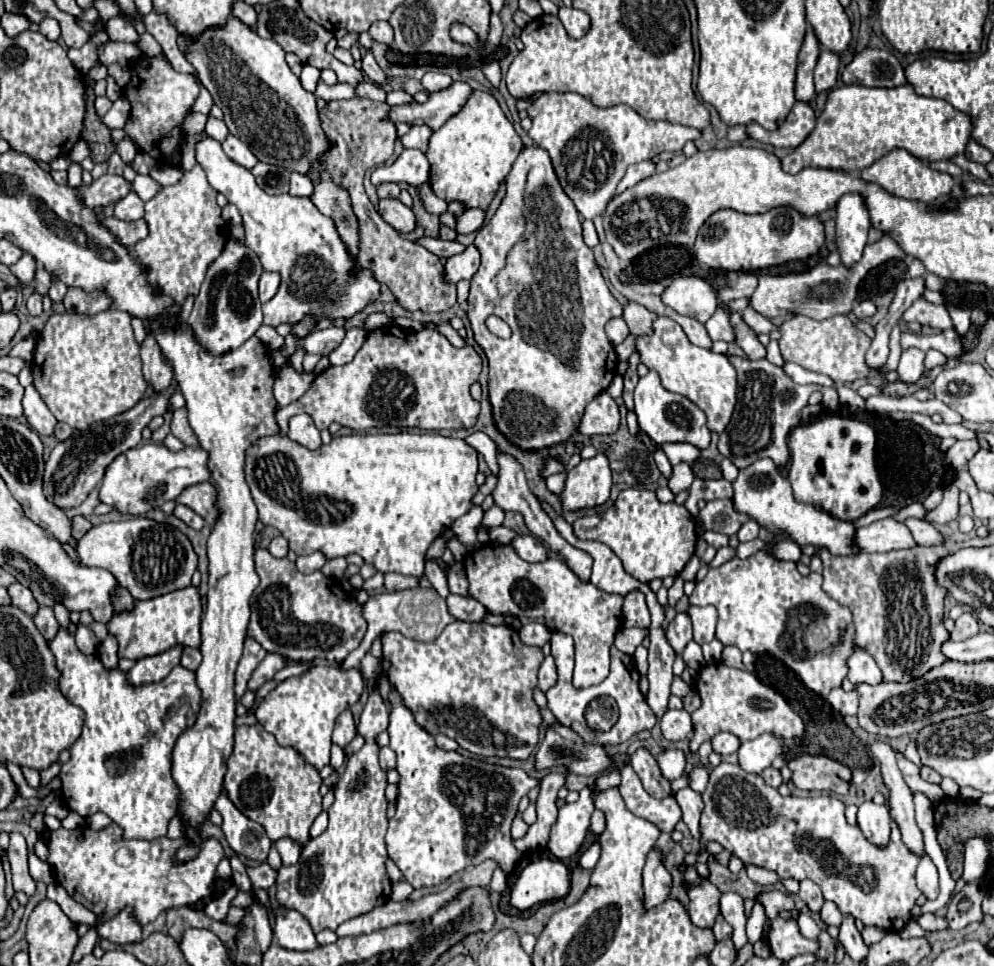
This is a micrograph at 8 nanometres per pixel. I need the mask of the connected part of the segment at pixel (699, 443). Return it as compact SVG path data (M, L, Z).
M648 372L642 376L636 384L634 390L634 410L638 414L640 428L650 436L652 442L656 444L666 444L666 442L688 442L696 446L698 450L708 448L710 444L710 428L706 426L706 414L688 398L668 392L662 384L656 372Z

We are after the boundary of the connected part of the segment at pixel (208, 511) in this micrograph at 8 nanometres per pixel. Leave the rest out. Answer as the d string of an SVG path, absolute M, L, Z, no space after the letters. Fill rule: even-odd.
M200 482L194 486L188 486L178 498L178 504L184 504L188 508L192 508L196 514L200 514L208 524L214 524L216 520L216 508L214 508L214 500L216 500L216 490L210 482Z

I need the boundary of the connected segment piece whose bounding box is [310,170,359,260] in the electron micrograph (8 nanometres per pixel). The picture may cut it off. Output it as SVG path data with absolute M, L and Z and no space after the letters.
M322 170L318 174L318 182L314 184L314 192L310 196L310 200L314 202L314 206L328 218L334 220L338 234L342 238L342 242L346 242L346 248L350 250L350 256L354 260L358 259L358 223L354 218L352 206L350 206L350 194L348 190L342 190L342 186L338 186L332 178L328 170Z

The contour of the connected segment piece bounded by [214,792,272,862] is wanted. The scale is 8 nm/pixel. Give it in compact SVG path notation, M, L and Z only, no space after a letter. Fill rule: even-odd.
M226 792L220 794L214 808L224 818L222 832L224 832L224 838L228 842L228 846L234 852L238 852L238 856L244 856L244 858L256 860L256 862L264 862L266 856L268 856L268 850L272 848L272 842L266 836L266 832L262 830L262 826L258 822L252 822L250 818L246 818L228 800Z

